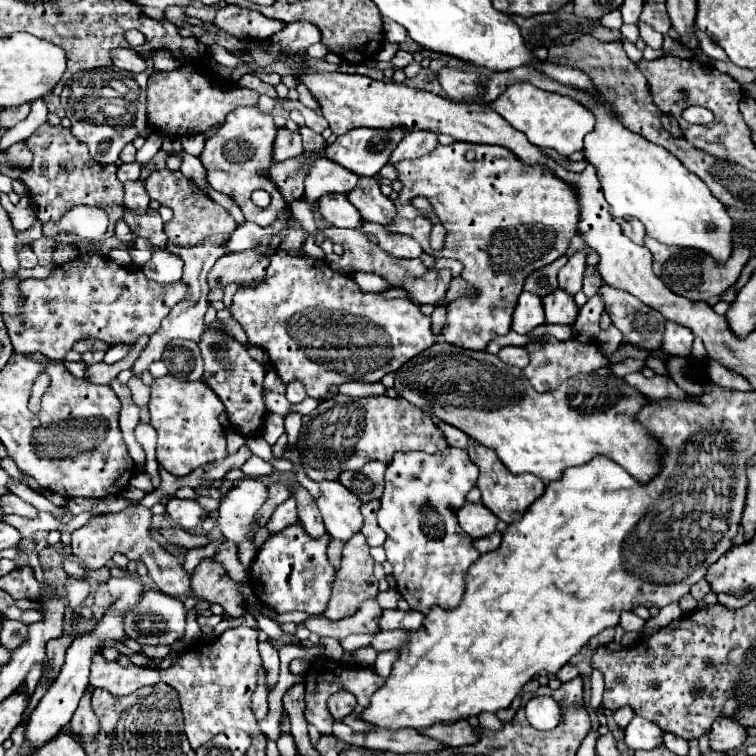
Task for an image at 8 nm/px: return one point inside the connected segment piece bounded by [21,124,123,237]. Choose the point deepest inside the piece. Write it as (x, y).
(53, 190)

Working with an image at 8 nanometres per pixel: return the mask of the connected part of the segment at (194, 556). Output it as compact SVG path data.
M222 537L222 539L209 543L205 547L189 549L185 556L185 562L183 565L186 572L188 574L192 574L204 556L212 557L213 554L215 554L215 550L217 546L221 542L223 542L223 540L224 540L224 537Z

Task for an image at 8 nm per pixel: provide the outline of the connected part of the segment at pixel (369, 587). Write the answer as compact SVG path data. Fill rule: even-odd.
M355 534L343 548L343 558L341 558L341 568L337 570L337 578L333 582L333 596L327 604L325 616L329 620L341 620L359 610L359 604L365 598L375 598L379 592L379 582L373 576L373 558L369 554L369 544L365 542L363 534Z

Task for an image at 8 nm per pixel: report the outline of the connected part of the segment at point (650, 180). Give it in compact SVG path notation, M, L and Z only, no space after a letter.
M599 100L587 110L595 114L596 125L584 138L583 154L597 170L611 214L615 218L639 218L646 235L667 246L697 248L709 252L717 262L725 262L733 248L727 208L669 150L625 128L607 102Z

